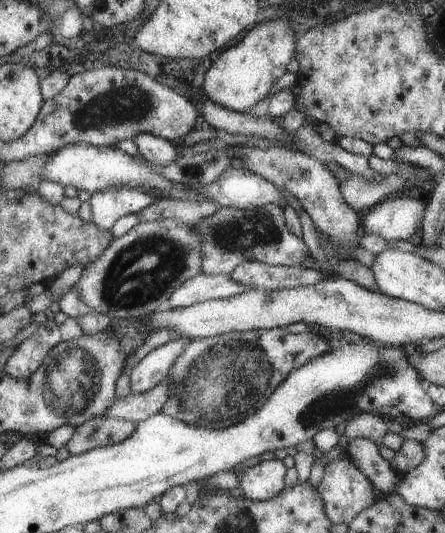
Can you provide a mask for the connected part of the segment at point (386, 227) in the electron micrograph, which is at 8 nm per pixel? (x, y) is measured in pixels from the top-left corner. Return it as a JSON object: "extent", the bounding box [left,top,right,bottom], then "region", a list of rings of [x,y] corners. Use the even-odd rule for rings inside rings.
{"extent":[362,197,426,241],"region":[[[390,197],[384,199],[374,207],[368,209],[362,217],[363,233],[374,233],[384,239],[403,239],[408,241],[418,241],[423,217],[425,216],[426,205],[421,199],[412,197]]]}

